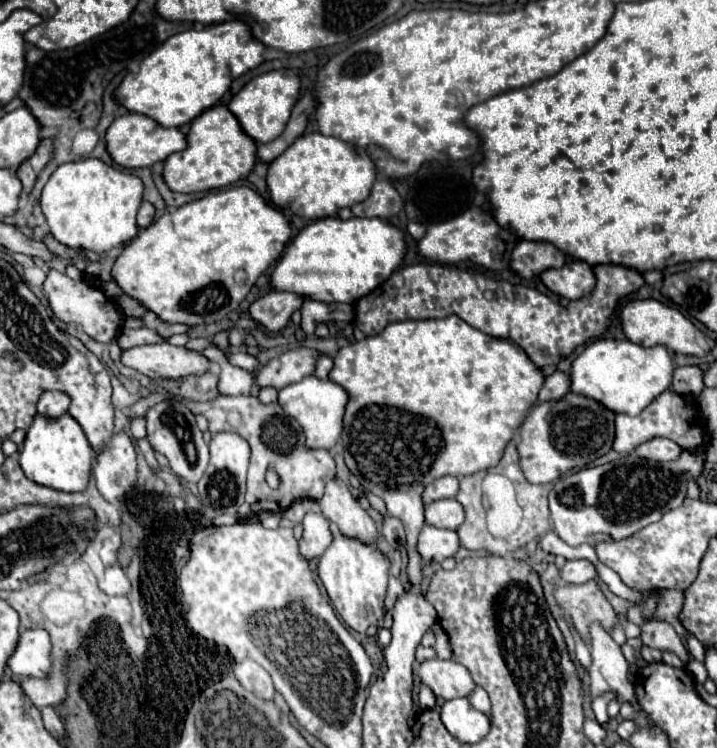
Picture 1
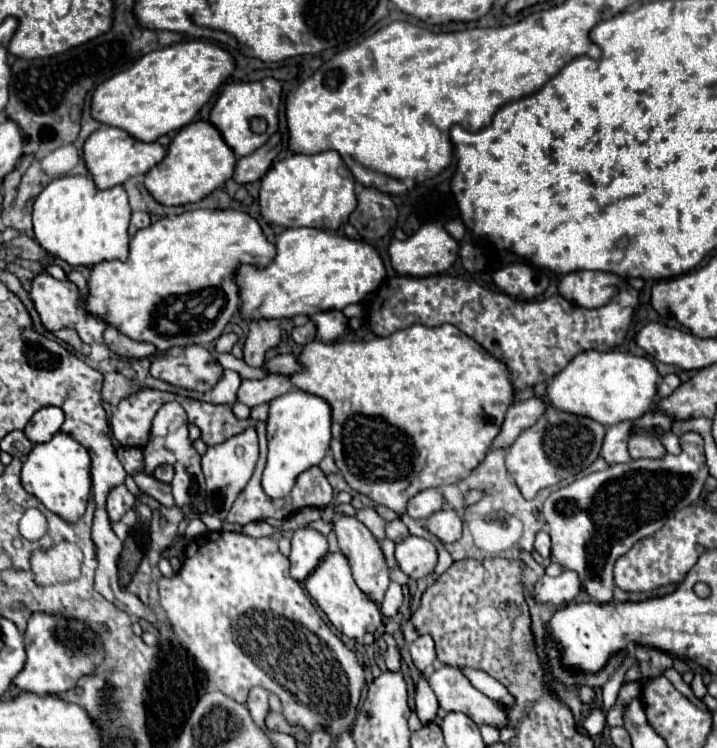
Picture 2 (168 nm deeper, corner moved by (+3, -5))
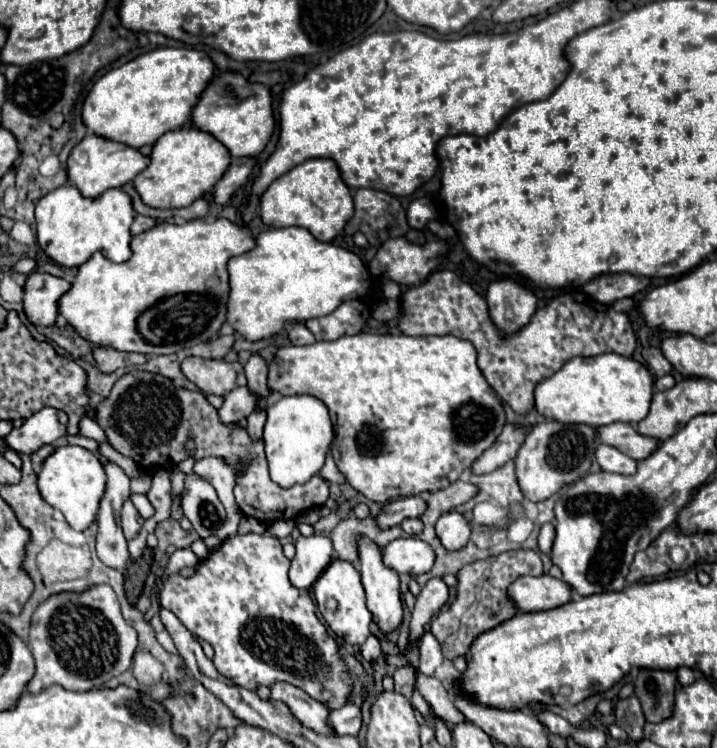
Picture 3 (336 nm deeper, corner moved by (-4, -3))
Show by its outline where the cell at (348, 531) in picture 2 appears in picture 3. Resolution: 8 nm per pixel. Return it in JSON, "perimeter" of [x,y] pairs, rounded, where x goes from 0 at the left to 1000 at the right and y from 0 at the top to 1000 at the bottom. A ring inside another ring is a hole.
{"perimeter":[[[510,717],[502,719],[499,738],[502,738],[502,767],[505,767],[505,783],[510,789],[513,816],[519,818],[522,832],[527,834],[527,840],[536,848],[544,848],[544,845],[555,842],[555,837],[561,834],[561,821],[563,821],[561,802],[558,802],[558,789],[555,789],[555,783],[558,783],[555,767],[547,765],[547,759],[536,757],[536,751],[533,751],[533,735],[519,722],[513,722]]]}

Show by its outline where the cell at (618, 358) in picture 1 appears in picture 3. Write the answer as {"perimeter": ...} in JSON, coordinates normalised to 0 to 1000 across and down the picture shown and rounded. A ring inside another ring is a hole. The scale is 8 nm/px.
{"perimeter":[[[837,473],[826,479],[798,479],[767,505],[745,519],[748,548],[764,561],[784,567],[845,570],[854,564],[890,567],[898,561],[909,535],[909,503],[887,481],[865,473]]]}

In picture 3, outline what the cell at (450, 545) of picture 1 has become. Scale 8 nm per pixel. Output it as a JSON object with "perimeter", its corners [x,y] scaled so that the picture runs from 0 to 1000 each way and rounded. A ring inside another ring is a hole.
{"perimeter":[[[569,717],[569,719],[547,722],[533,735],[533,749],[541,759],[552,762],[555,767],[583,770],[600,765],[605,754],[605,738],[591,722],[580,717]]]}

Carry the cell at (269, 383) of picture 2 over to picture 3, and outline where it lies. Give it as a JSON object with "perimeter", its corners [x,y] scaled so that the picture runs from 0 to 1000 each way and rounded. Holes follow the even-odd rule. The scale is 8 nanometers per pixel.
{"perimeter":[[[338,516],[312,529],[312,540],[304,548],[304,559],[310,567],[329,567],[332,561],[349,556],[354,545],[357,545],[357,532],[351,529],[351,524],[346,524],[343,516]]]}

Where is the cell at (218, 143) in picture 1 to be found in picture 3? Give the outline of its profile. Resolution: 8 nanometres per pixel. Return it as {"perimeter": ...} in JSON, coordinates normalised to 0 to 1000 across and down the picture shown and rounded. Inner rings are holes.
{"perimeter":[[[257,168],[226,179],[209,203],[209,219],[184,241],[198,270],[212,278],[257,278],[271,267],[285,265],[296,249],[312,235],[321,222],[318,201],[290,182],[290,176],[273,176],[268,168]]]}

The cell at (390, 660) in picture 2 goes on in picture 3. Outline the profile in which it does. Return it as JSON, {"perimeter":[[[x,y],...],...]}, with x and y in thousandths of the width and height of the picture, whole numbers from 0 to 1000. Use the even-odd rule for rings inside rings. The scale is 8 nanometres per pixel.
{"perimeter":[[[577,922],[577,930],[575,930],[575,944],[591,957],[591,960],[597,960],[600,965],[605,965],[605,957],[603,957],[603,949],[600,949],[600,944],[591,939],[591,933]]]}

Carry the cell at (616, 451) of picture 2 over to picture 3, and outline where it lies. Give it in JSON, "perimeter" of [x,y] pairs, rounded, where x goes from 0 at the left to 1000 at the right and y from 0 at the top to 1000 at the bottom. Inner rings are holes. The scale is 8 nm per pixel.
{"perimeter":[[[834,594],[828,610],[842,631],[856,631],[856,634],[868,634],[868,636],[887,634],[887,618],[854,596]]]}

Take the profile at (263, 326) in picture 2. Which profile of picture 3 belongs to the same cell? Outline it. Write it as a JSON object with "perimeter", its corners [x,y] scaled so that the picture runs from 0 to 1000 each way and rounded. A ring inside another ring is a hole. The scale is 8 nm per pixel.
{"perimeter":[[[351,473],[340,489],[340,497],[346,505],[346,521],[357,529],[357,548],[371,548],[377,532],[377,519],[371,516],[371,484],[360,473]]]}

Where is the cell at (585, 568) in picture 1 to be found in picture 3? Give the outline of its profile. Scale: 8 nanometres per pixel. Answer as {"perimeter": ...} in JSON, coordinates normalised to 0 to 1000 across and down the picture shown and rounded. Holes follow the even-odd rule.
{"perimeter":[[[764,767],[750,773],[725,770],[709,783],[709,799],[722,818],[753,818],[795,805],[798,789],[792,781],[787,781],[787,775],[775,775]]]}

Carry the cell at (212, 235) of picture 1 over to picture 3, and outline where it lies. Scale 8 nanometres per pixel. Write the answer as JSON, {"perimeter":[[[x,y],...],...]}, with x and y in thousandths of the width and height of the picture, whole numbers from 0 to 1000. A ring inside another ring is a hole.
{"perimeter":[[[265,294],[254,302],[223,297],[212,307],[198,310],[181,324],[184,345],[162,353],[151,345],[131,340],[123,350],[109,356],[106,372],[95,390],[81,401],[81,417],[106,441],[112,452],[128,463],[159,465],[165,471],[195,471],[206,476],[243,473],[257,463],[287,457],[301,449],[315,430],[318,401],[318,364],[315,350],[324,342],[340,340],[354,332],[354,318],[343,302],[329,302],[321,294]]]}

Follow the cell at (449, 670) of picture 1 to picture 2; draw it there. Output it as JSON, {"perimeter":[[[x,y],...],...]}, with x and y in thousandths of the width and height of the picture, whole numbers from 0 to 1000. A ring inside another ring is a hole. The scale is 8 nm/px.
{"perimeter":[[[618,890],[615,896],[601,898],[598,914],[621,952],[646,952],[665,971],[704,971],[704,952],[685,933],[668,925],[640,893]]]}

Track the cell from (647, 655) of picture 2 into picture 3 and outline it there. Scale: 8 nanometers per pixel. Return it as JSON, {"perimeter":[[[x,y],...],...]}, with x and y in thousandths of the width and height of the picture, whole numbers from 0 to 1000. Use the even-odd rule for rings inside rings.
{"perimeter":[[[893,896],[884,909],[884,930],[895,941],[901,965],[918,968],[937,957],[943,925],[943,898],[937,896]]]}

